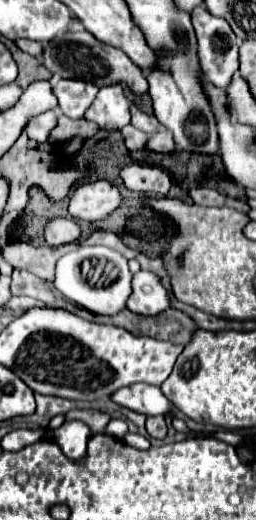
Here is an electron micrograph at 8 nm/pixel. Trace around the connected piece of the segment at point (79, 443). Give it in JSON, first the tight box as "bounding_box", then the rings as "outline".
{"bounding_box":[48,421,90,459],"outline":[[[70,421],[54,431],[48,431],[48,437],[62,449],[62,453],[66,457],[80,459],[86,451],[86,443],[90,439],[90,429],[86,423]]]}

